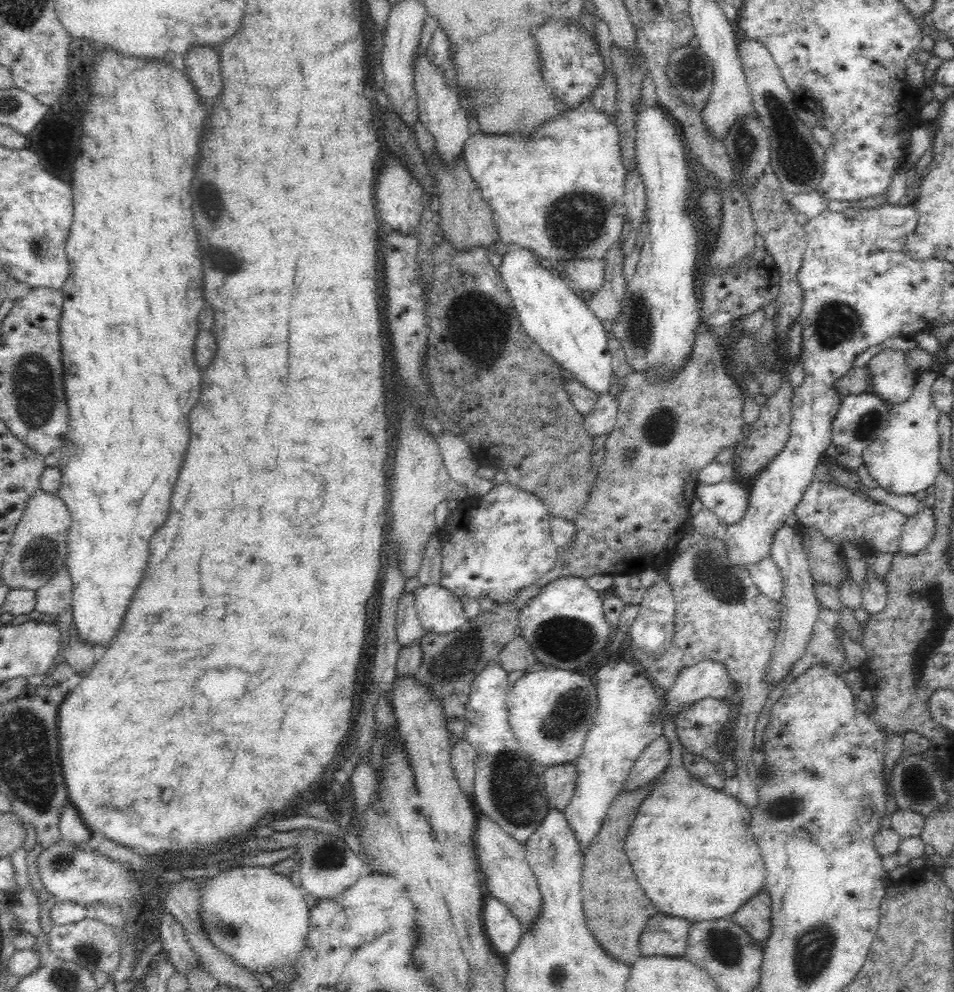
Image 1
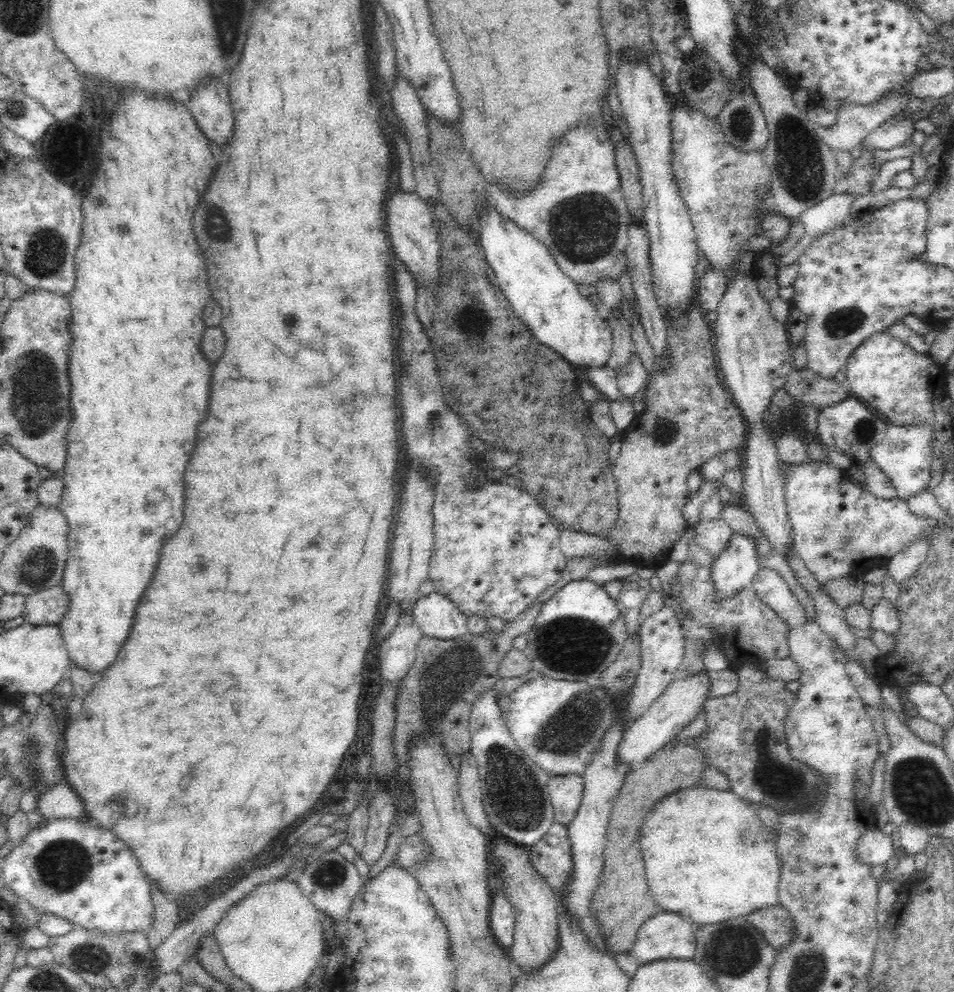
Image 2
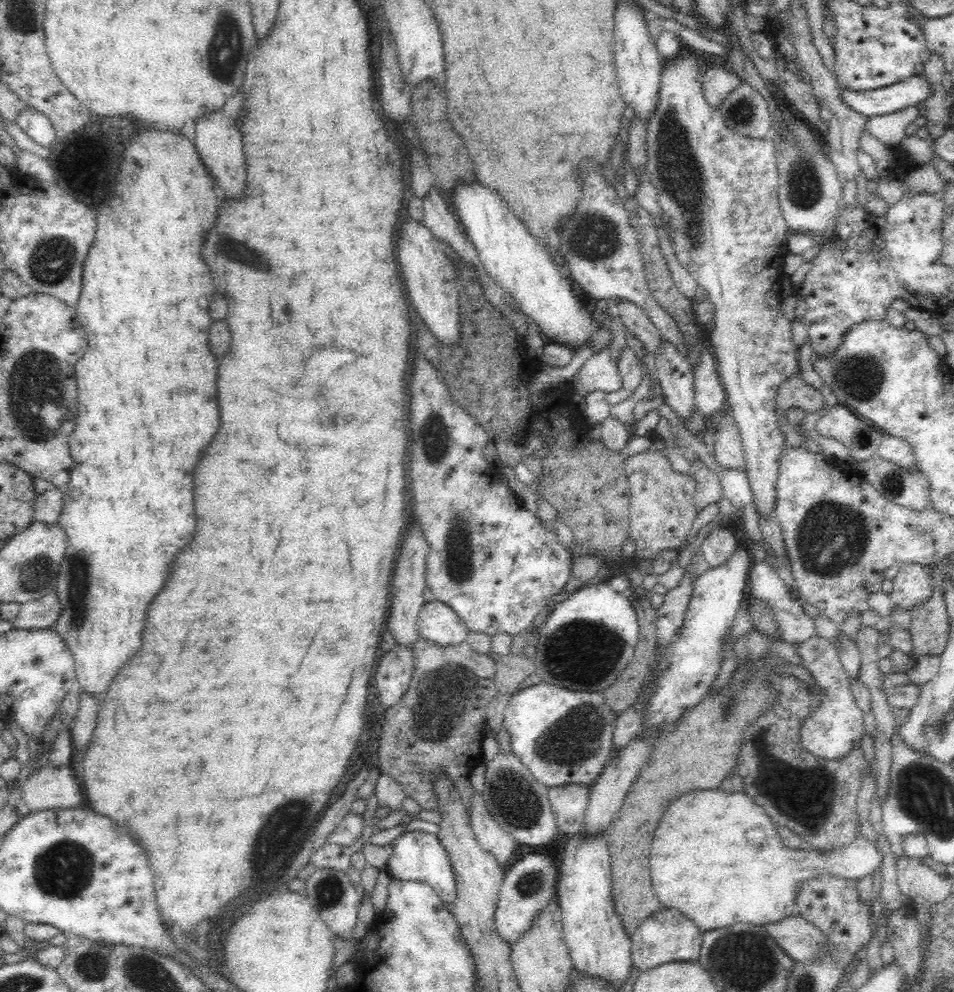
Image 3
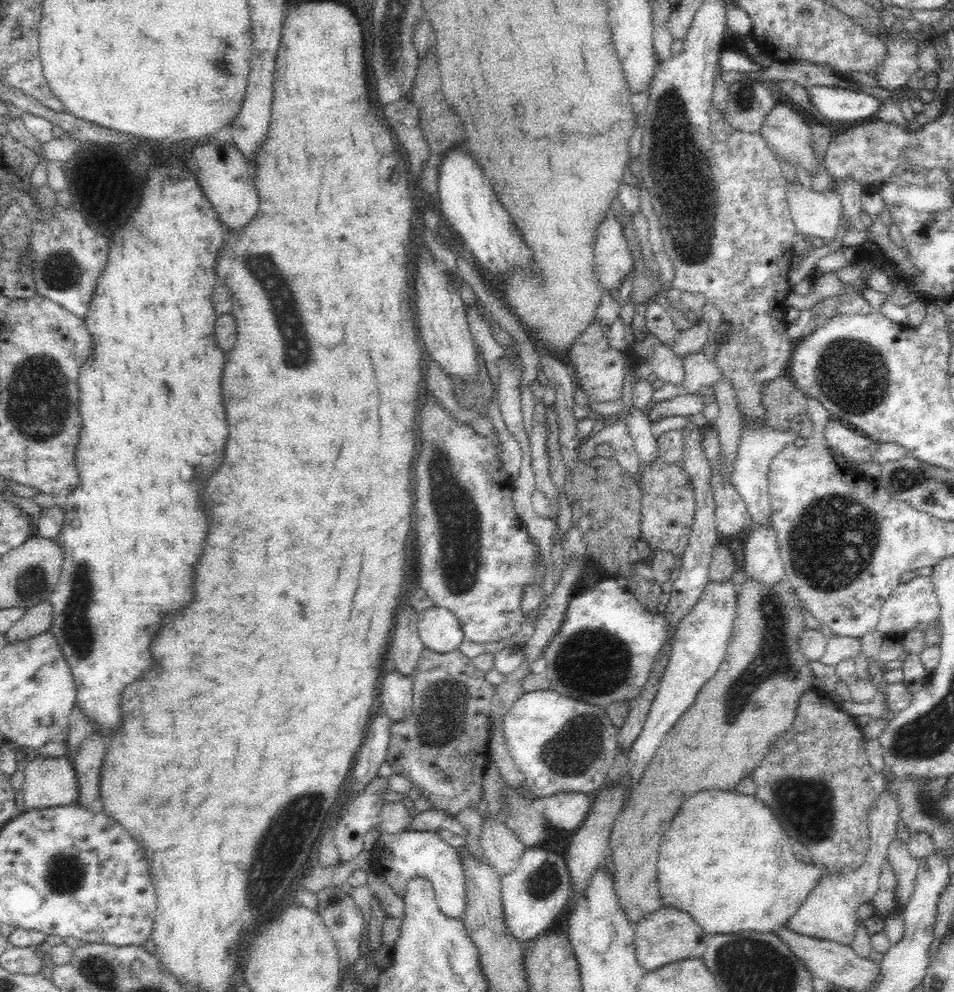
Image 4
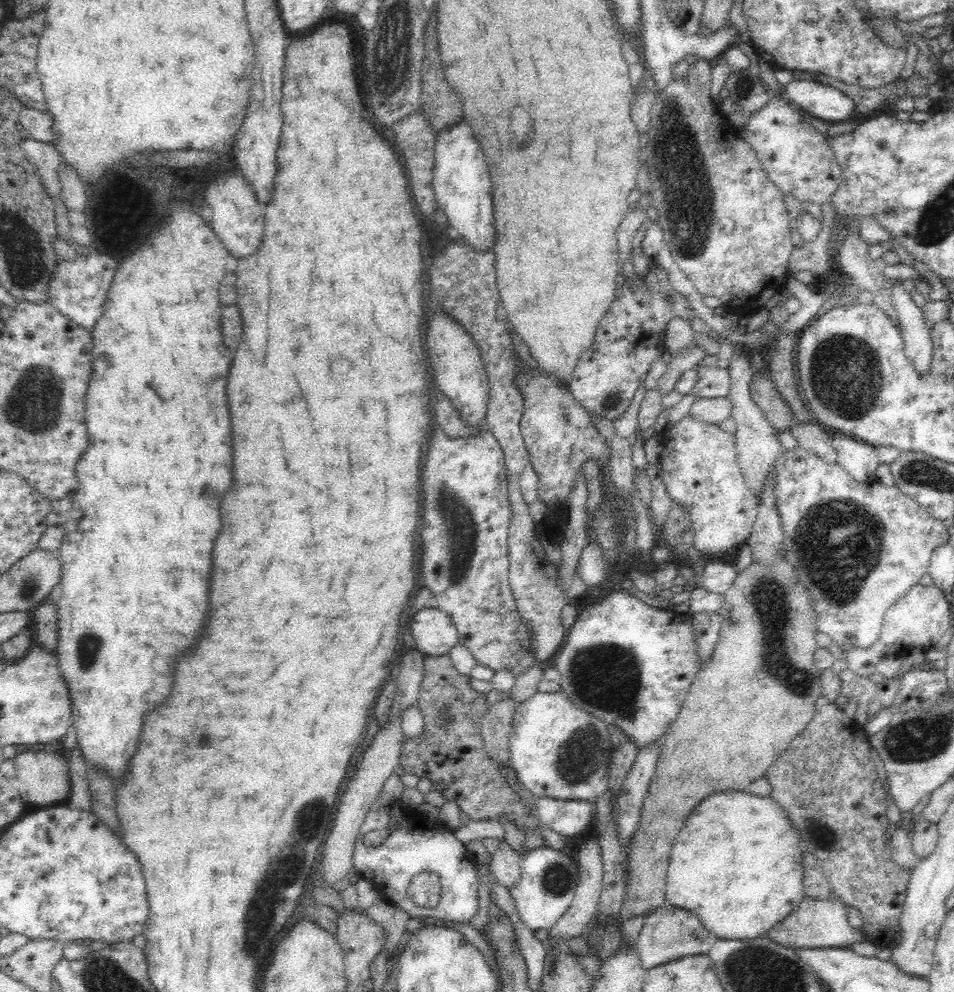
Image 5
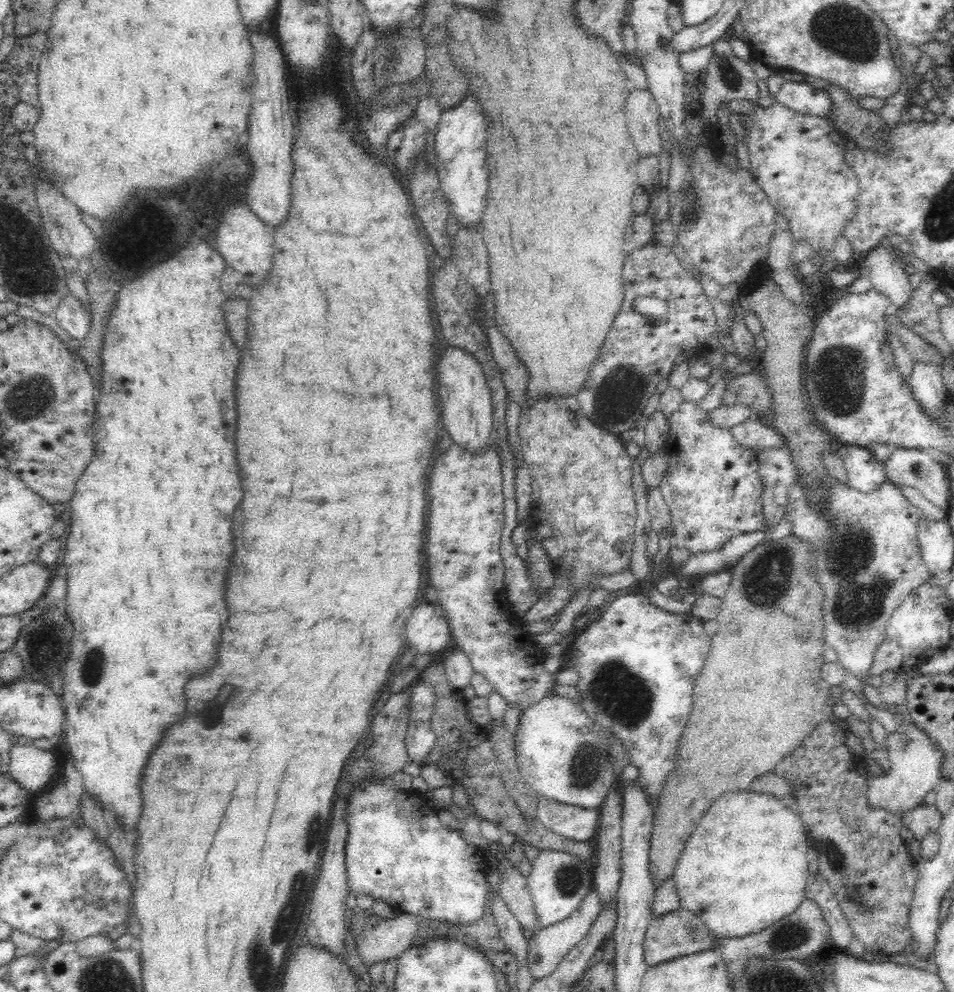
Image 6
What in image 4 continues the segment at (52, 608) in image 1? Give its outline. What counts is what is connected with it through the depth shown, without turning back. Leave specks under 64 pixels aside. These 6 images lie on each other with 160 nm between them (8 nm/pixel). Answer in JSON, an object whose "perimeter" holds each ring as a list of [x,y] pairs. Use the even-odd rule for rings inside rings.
{"perimeter":[[[49,601],[31,606],[25,609],[24,616],[5,632],[6,642],[14,644],[46,632],[51,628],[52,621],[52,605]]]}

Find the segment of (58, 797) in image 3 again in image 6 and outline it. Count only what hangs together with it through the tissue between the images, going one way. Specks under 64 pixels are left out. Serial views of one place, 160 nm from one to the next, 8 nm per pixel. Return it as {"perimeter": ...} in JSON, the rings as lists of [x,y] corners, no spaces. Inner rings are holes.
{"perimeter":[[[12,744],[8,753],[10,762],[7,775],[18,782],[29,796],[48,788],[56,778],[58,766],[66,760],[57,751],[45,751],[33,744]]]}

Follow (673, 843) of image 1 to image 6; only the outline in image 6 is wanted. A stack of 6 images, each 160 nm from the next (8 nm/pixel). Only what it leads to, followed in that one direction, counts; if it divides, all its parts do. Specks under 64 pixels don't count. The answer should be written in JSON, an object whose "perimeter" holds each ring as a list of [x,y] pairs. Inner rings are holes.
{"perimeter":[[[726,792],[714,800],[686,842],[673,879],[680,906],[698,915],[716,936],[742,938],[792,914],[807,892],[807,826],[799,813],[768,794]]]}

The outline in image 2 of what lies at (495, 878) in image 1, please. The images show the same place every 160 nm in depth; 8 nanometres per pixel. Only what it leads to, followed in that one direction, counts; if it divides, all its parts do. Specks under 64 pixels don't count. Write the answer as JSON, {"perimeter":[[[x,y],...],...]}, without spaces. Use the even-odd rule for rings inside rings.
{"perimeter":[[[502,834],[490,840],[490,858],[495,865],[502,864],[500,878],[502,892],[512,903],[516,913],[515,937],[508,954],[514,969],[529,975],[544,966],[557,951],[559,945],[559,904],[557,894],[540,876],[529,859],[529,851]]]}

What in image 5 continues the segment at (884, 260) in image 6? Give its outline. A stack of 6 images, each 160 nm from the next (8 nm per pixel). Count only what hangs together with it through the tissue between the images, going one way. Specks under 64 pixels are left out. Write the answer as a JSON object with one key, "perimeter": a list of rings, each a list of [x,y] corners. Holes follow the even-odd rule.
{"perimeter":[[[902,280],[891,281],[888,292],[900,321],[899,330],[905,346],[905,355],[910,365],[916,369],[916,373],[922,377],[926,376],[930,372],[933,357],[931,330],[924,321],[921,308],[912,301],[910,292],[904,289]]]}

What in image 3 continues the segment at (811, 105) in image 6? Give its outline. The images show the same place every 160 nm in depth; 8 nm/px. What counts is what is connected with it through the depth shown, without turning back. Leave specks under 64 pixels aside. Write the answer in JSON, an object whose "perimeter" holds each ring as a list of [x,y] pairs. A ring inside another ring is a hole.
{"perimeter":[[[912,76],[890,86],[874,90],[850,90],[838,86],[841,100],[850,109],[868,118],[894,114],[927,100],[930,86],[922,76]]]}

